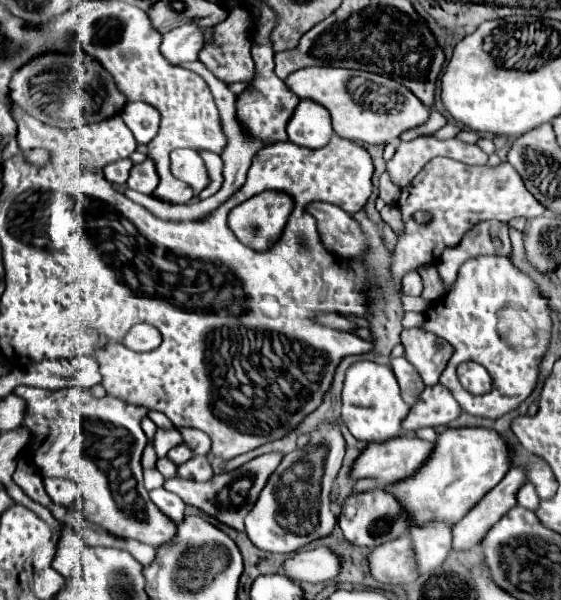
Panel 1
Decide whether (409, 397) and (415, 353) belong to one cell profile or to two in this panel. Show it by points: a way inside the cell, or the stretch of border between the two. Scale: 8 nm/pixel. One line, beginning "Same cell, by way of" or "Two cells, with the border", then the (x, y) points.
Two cells, with the border (404, 356), (414, 366), (414, 369), (416, 369), (416, 371), (420, 374), (420, 377), (422, 378), (422, 381), (424, 382), (425, 386)

